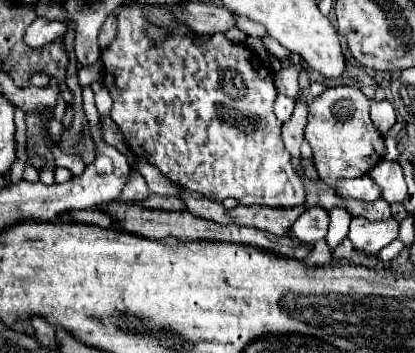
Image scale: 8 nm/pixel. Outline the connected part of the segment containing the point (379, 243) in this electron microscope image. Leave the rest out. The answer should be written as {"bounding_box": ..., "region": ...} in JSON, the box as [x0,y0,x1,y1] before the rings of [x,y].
{"bounding_box":[348,217,398,255],"region":[[[364,217],[351,220],[348,238],[355,249],[370,255],[378,255],[382,247],[398,237],[398,221],[394,218],[370,221]]]}

